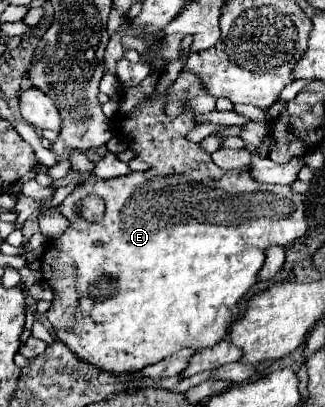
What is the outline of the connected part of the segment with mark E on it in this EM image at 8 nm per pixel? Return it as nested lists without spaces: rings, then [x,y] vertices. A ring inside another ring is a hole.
[[[151,59],[151,73],[135,87],[123,87],[121,99],[119,99],[119,119],[121,119],[121,127],[119,131],[123,133],[127,147],[135,153],[137,161],[145,161],[149,163],[147,171],[133,171],[125,177],[115,177],[115,179],[89,179],[83,185],[79,185],[57,209],[59,213],[63,213],[69,219],[69,229],[55,239],[49,247],[47,253],[43,253],[41,257],[41,273],[47,279],[47,283],[53,287],[53,291],[59,295],[51,309],[47,311],[47,317],[51,321],[51,325],[55,327],[55,333],[59,337],[59,341],[63,341],[81,361],[87,361],[103,371],[109,373],[135,373],[141,371],[143,367],[157,363],[169,355],[173,355],[175,351],[183,349],[183,347],[193,347],[193,349],[207,349],[213,347],[215,343],[223,341],[229,333],[231,323],[235,321],[235,313],[233,309],[237,309],[237,303],[243,299],[243,295],[255,285],[257,281],[257,273],[263,267],[265,261],[265,251],[273,245],[279,247],[287,247],[291,245],[295,239],[303,237],[307,231],[307,223],[305,223],[305,195],[301,193],[293,193],[291,185],[271,185],[271,183],[261,183],[253,177],[251,171],[223,171],[219,169],[213,161],[211,155],[199,145],[199,143],[191,143],[187,139],[187,133],[197,125],[193,111],[189,111],[189,107],[185,107],[181,111],[181,115],[171,117],[165,111],[165,103],[169,97],[169,87],[165,91],[157,91],[159,81],[165,75],[165,61],[163,59]],[[87,195],[99,195],[105,201],[105,215],[103,221],[99,223],[91,223],[87,219],[83,219],[79,215],[79,201]]]

